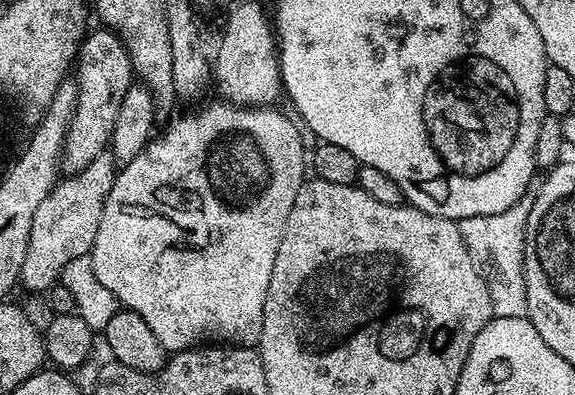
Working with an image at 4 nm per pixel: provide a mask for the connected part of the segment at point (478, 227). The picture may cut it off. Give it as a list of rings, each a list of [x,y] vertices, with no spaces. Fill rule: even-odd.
[[[516,207],[506,209],[502,213],[475,215],[459,220],[462,241],[488,283],[492,313],[497,319],[502,317],[522,319],[528,314],[524,280],[524,234],[527,224],[527,210]]]

